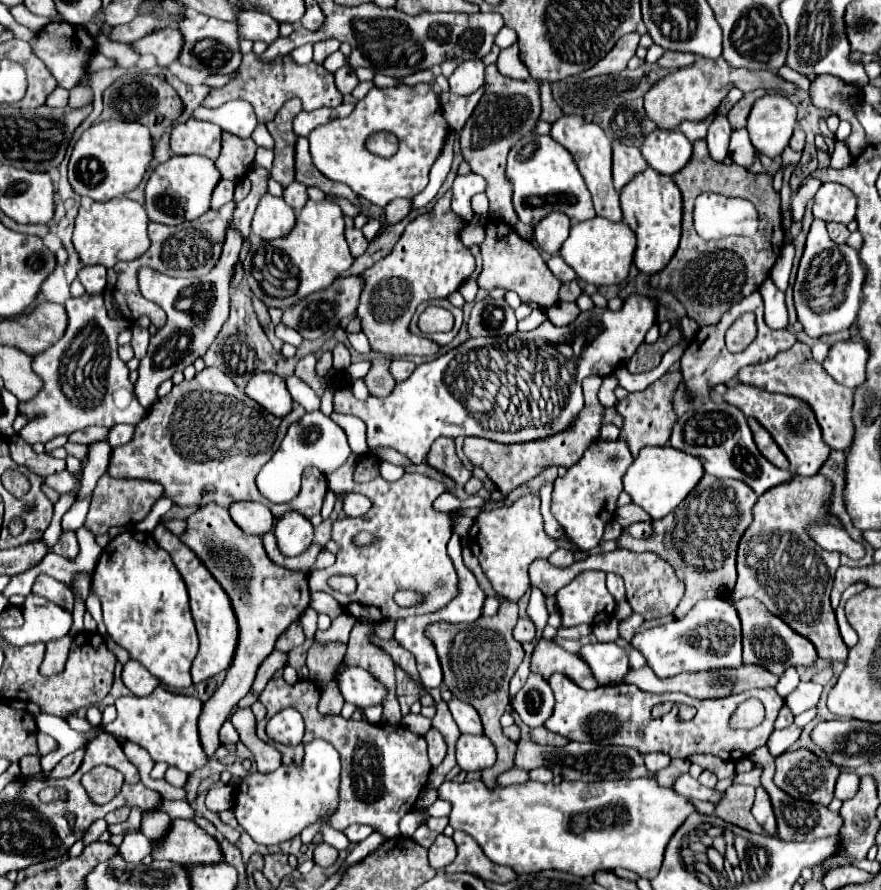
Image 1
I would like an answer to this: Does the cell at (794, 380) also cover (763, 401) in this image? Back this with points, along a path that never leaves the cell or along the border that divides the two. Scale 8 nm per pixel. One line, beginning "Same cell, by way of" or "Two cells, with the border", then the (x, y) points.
Two cells, with the border (740, 383), (747, 384), (747, 387), (761, 388), (766, 392), (785, 394), (786, 396), (793, 396), (795, 399), (802, 400), (811, 408), (820, 429)

